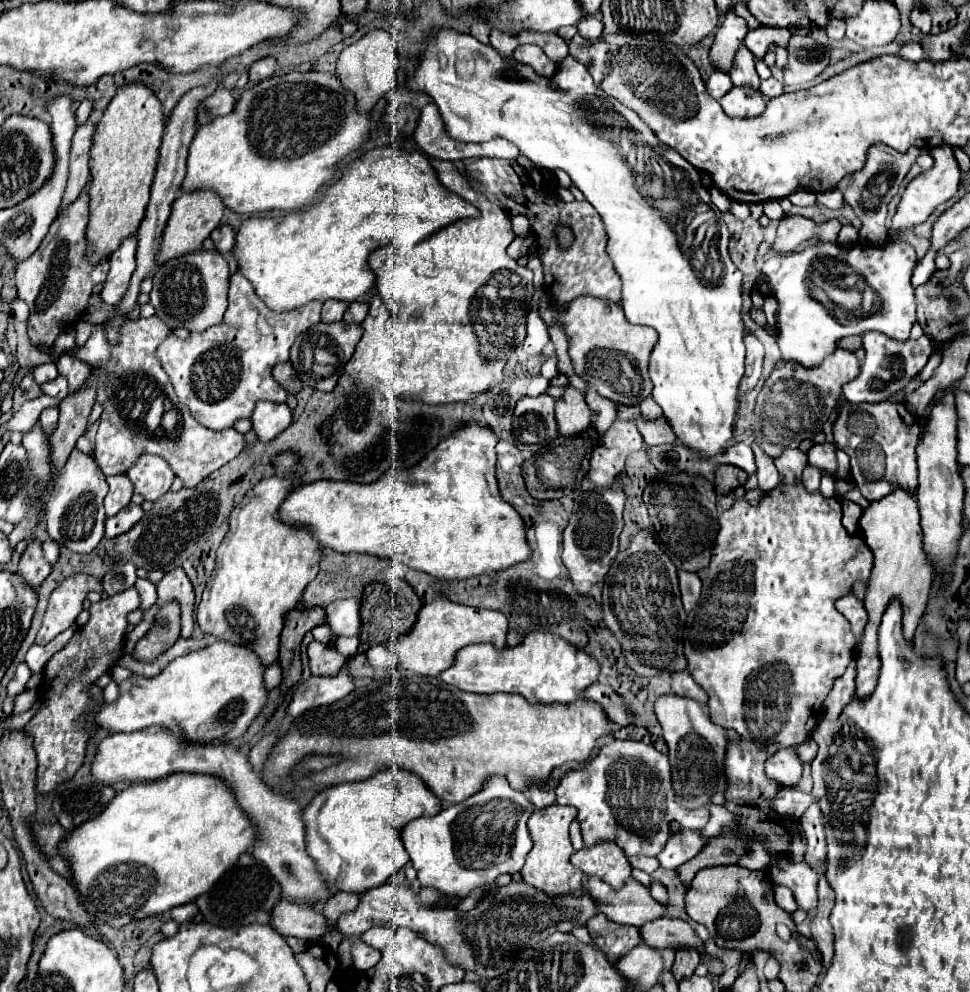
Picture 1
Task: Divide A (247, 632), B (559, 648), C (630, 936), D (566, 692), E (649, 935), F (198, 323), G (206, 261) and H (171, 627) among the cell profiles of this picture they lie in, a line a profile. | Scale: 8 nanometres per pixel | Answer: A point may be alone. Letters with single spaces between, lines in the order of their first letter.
A
B D
C
E
F G
H

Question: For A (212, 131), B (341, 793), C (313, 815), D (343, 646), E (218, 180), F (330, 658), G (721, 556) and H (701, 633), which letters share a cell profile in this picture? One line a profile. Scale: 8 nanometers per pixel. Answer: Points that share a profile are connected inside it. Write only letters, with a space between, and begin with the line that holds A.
A E
B C
D
F
G H

